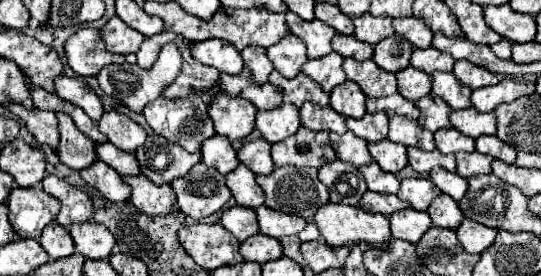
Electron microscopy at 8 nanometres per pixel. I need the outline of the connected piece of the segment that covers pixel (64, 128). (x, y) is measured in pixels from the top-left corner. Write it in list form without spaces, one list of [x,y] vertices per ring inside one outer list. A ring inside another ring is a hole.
[[[57,113],[57,119],[59,119],[59,133],[61,133],[61,141],[57,149],[59,161],[71,169],[91,167],[97,161],[95,143],[75,127],[69,115]]]

